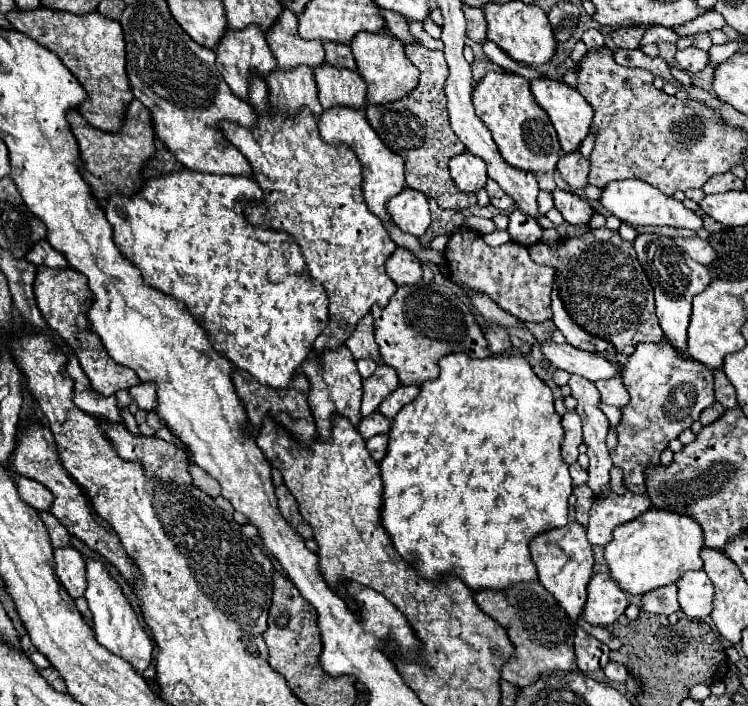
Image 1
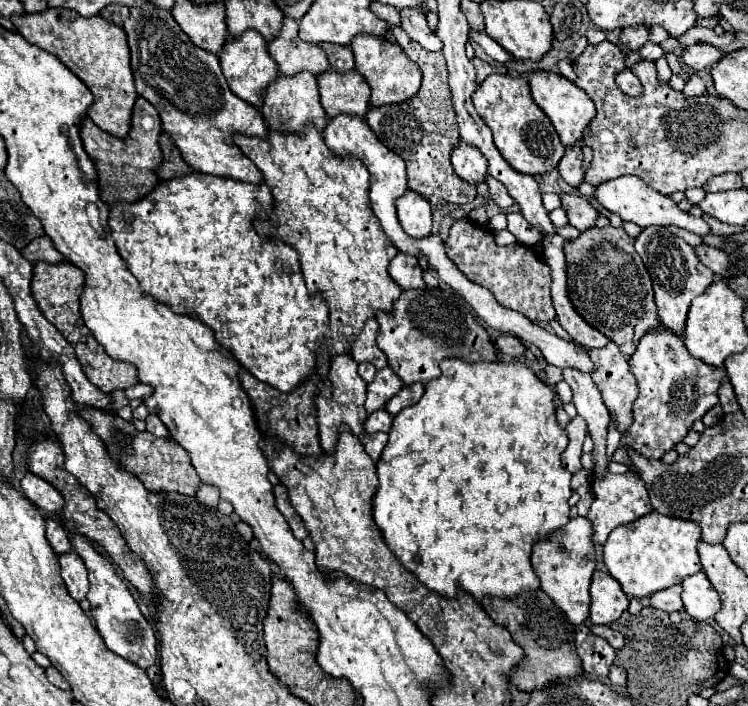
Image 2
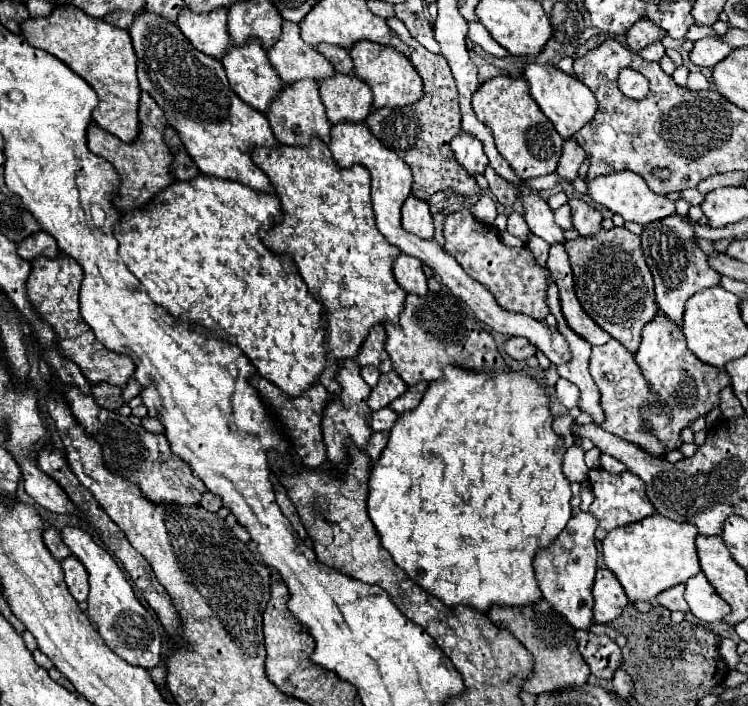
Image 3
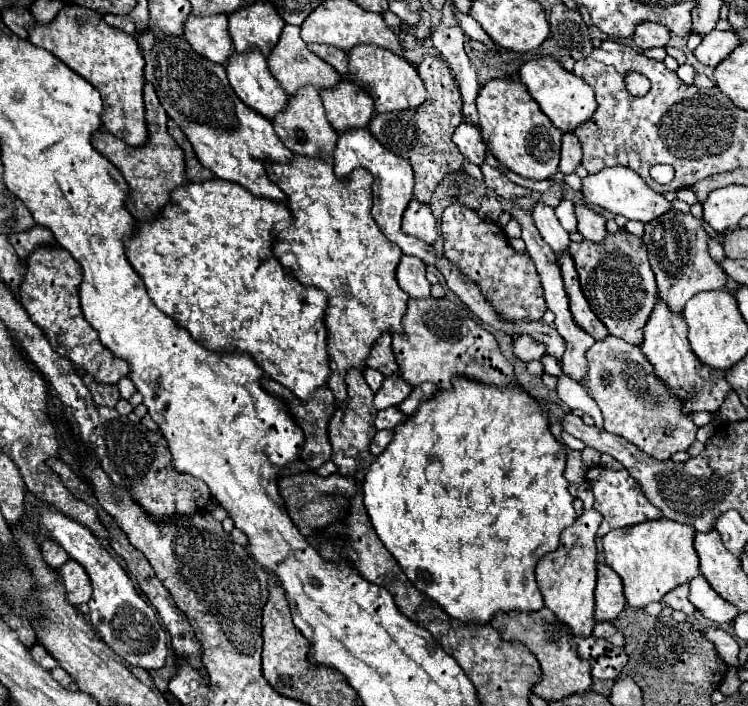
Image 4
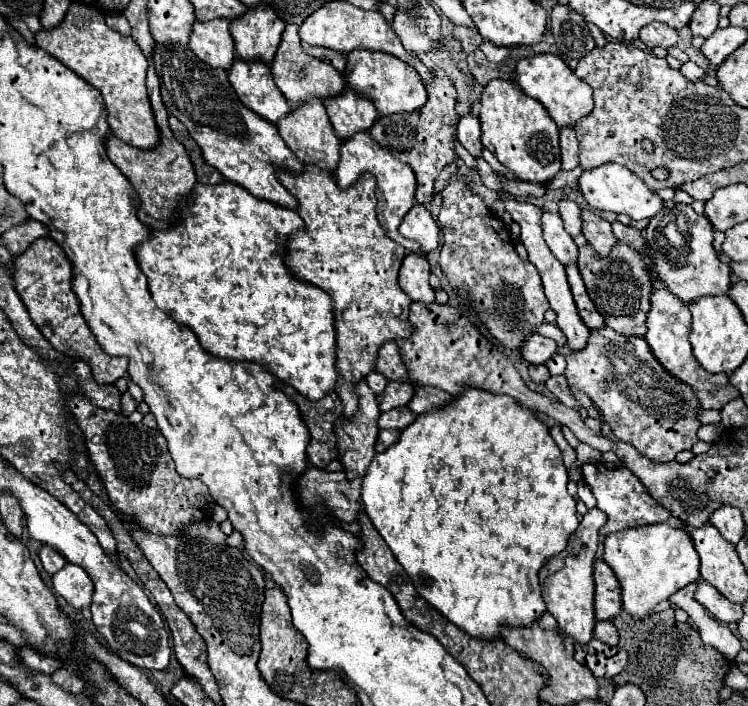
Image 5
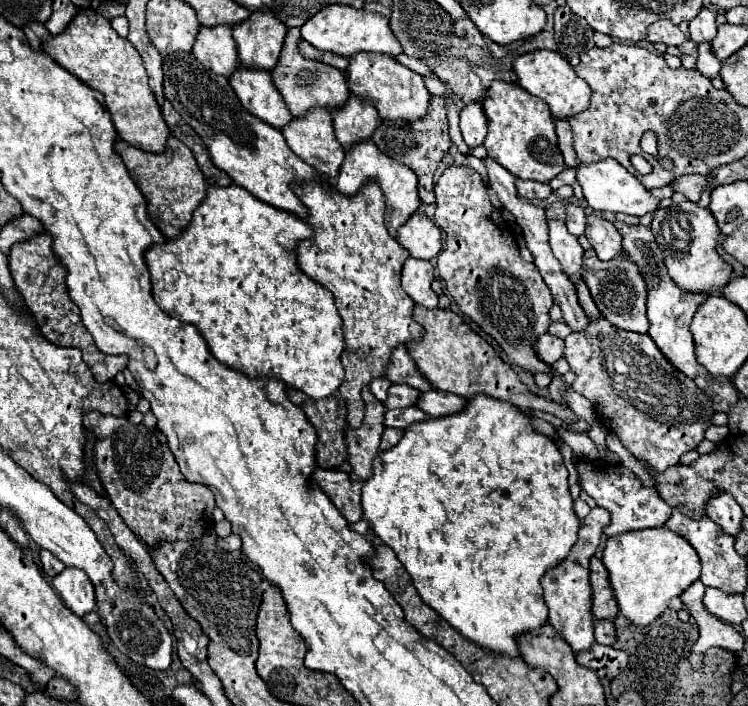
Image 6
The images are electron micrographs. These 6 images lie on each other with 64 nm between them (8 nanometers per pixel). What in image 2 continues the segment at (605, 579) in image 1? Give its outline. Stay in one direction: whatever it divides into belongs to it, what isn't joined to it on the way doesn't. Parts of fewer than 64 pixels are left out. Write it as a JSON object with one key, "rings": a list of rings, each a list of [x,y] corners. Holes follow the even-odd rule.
{"rings":[[[596,570],[590,588],[590,622],[592,624],[612,624],[628,608],[628,598],[620,584],[608,574]]]}

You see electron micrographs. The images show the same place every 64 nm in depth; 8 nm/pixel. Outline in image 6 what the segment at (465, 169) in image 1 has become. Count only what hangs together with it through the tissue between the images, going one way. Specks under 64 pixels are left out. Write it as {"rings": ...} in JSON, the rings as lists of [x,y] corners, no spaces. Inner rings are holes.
{"rings":[[[474,100],[466,104],[466,108],[460,112],[460,130],[464,142],[474,148],[484,142],[484,136],[488,132],[488,122],[486,122],[486,112],[482,102]]]}

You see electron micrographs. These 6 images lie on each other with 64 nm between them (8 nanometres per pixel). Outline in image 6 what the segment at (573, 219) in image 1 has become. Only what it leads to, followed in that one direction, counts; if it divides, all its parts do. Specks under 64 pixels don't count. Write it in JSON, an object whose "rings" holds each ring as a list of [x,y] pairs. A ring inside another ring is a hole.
{"rings":[[[596,214],[588,216],[586,238],[590,240],[590,244],[596,250],[600,260],[612,260],[622,254],[620,232],[616,232],[616,228],[608,220],[604,220]]]}

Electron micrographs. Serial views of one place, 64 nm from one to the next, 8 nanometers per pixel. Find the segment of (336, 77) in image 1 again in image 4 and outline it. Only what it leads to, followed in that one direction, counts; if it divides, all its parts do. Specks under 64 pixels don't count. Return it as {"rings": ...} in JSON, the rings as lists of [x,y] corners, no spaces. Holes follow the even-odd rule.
{"rings":[[[342,80],[340,86],[320,92],[320,96],[328,114],[328,122],[336,132],[368,128],[374,116],[374,102],[356,84]]]}

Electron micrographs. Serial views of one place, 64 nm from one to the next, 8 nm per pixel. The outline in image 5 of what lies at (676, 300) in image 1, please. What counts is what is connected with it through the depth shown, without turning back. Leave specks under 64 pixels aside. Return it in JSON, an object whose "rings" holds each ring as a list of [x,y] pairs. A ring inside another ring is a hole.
{"rings":[[[676,204],[660,210],[656,218],[650,218],[646,226],[646,238],[652,246],[656,272],[664,284],[684,302],[702,296],[726,294],[730,286],[730,266],[722,264],[712,242],[714,228],[704,214],[696,214],[690,204]]]}

